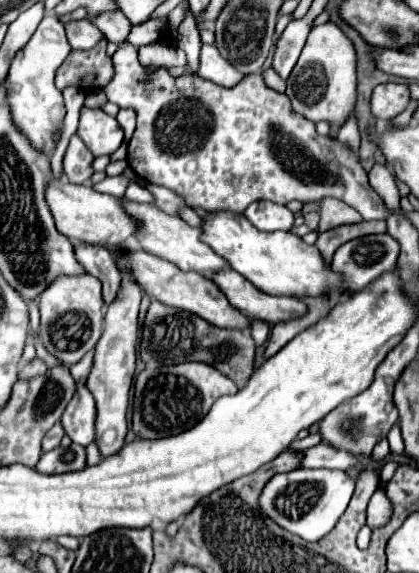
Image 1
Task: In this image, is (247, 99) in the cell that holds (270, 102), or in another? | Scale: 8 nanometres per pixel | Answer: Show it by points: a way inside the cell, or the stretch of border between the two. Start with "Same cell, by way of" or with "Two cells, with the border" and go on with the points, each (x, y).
Same cell, by way of (258, 101)

